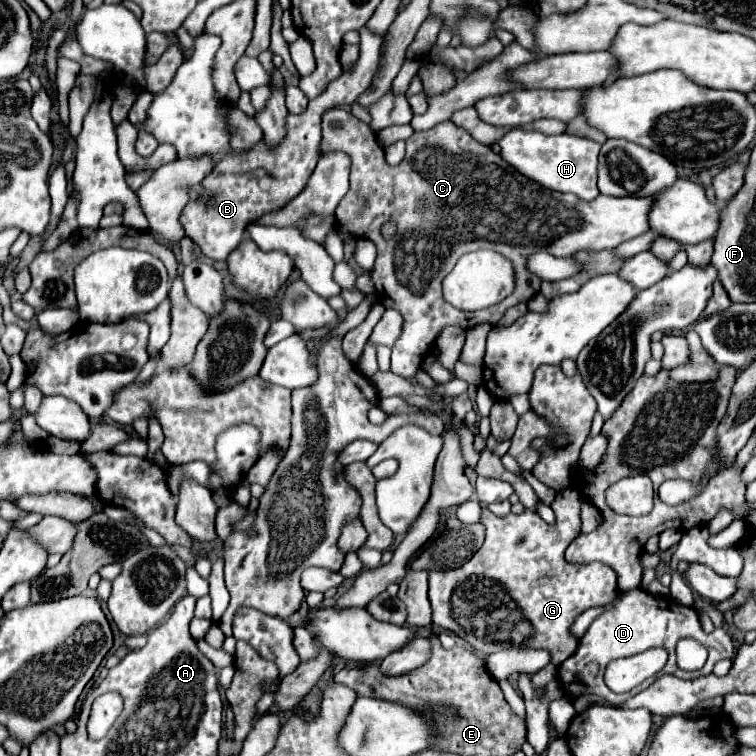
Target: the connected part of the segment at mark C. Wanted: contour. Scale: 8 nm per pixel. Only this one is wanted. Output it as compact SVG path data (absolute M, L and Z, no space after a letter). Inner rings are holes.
M332 108L326 112L326 116L322 116L322 120L324 120L322 152L342 150L352 158L350 190L340 200L334 212L336 222L346 224L346 228L352 234L358 234L358 238L366 238L376 244L378 258L374 268L370 270L376 296L386 308L394 308L404 316L402 336L392 348L392 372L398 376L414 378L426 350L434 346L434 340L444 326L452 324L452 326L472 328L482 322L496 326L510 306L516 306L518 302L528 302L532 296L536 296L540 292L542 280L534 276L526 266L530 254L538 250L546 250L548 254L554 256L574 256L576 252L582 250L600 252L600 250L616 248L618 244L648 232L648 210L652 198L634 198L634 196L614 198L614 196L600 194L590 202L582 202L574 194L548 190L538 182L522 176L500 154L496 154L490 146L476 142L470 136L470 132L456 126L452 120L436 124L434 128L424 132L414 132L406 140L406 158L396 168L386 166L384 149L378 146L376 136L368 130L368 124L354 118L348 110ZM420 202L426 202L426 210L420 210ZM390 220L396 224L396 234L390 240L386 240L382 236L382 226ZM480 248L492 248L502 256L506 256L508 260L512 260L514 270L518 270L516 290L506 300L502 300L502 304L496 304L494 308L486 308L480 312L458 312L456 308L444 302L442 280L454 268L454 264L462 254Z

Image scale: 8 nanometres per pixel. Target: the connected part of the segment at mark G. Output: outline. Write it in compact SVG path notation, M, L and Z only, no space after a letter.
M574 484L558 492L552 504L554 514L556 514L554 524L546 524L532 510L526 510L520 516L510 514L510 516L498 518L490 510L484 508L480 516L480 524L486 530L482 548L464 566L456 570L430 572L428 596L432 604L432 622L440 628L454 632L462 640L466 640L482 656L508 650L508 648L518 648L518 650L546 648L552 654L551 663L557 667L562 664L568 656L574 654L578 646L578 640L574 640L568 632L574 618L588 608L610 604L618 590L616 574L612 568L606 568L604 564L576 566L564 560L564 550L570 546L574 538L580 536L582 502L584 502L584 496L578 492Z

